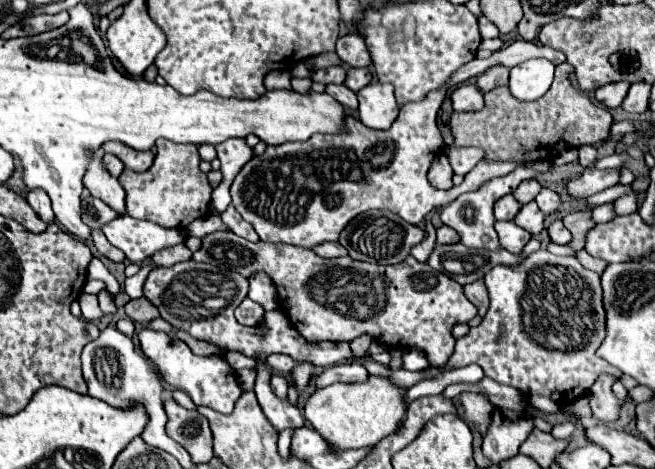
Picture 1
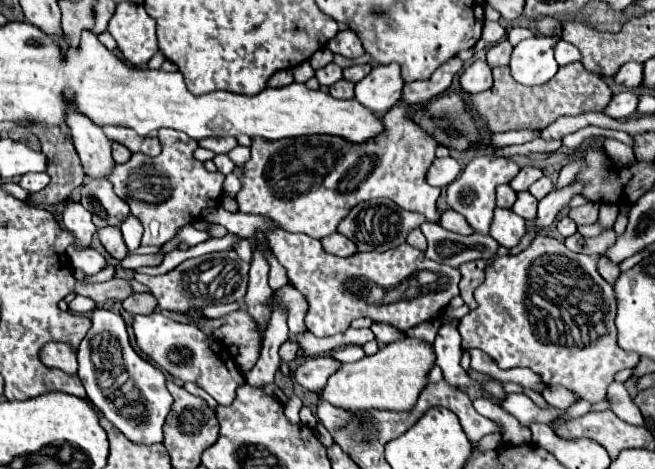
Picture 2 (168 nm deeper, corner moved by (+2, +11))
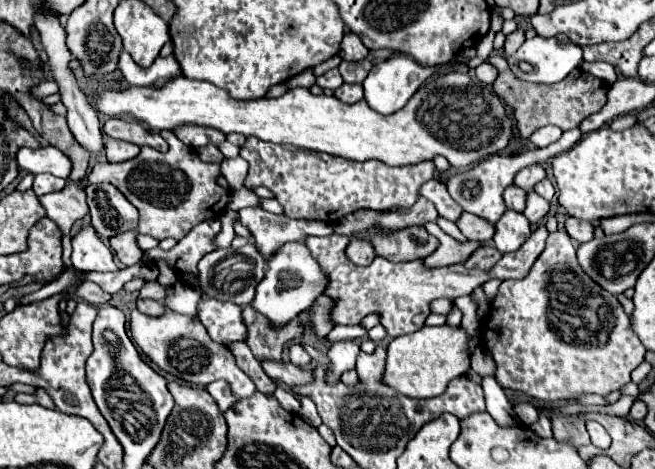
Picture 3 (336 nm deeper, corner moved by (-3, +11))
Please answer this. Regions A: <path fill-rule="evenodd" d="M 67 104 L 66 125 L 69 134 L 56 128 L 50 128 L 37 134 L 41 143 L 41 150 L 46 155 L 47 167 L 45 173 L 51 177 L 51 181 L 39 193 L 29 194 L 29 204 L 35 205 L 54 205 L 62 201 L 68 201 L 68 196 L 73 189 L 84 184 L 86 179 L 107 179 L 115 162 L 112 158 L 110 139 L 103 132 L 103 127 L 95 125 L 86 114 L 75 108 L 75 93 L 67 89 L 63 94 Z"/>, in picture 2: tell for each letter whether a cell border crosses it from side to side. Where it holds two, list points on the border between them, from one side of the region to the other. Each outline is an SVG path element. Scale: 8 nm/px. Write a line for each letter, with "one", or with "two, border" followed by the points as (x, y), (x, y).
A: two, border (68, 135), (78, 157), (87, 178)

